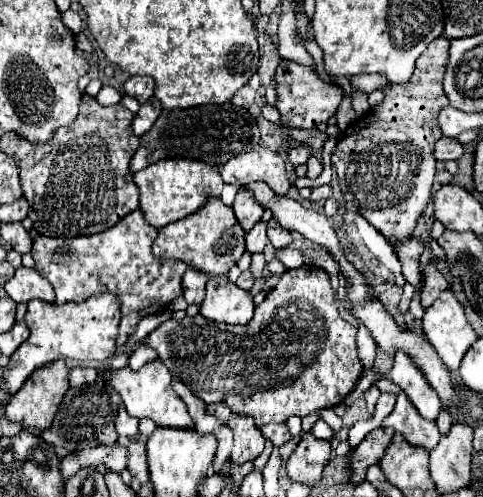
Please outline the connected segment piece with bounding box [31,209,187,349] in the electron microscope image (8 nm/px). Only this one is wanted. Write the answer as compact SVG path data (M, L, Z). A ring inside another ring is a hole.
M137 209L131 215L123 217L115 227L111 227L111 231L103 231L103 235L83 235L79 239L51 239L37 235L31 255L35 259L37 273L51 283L57 305L87 301L95 293L117 295L121 321L116 346L121 349L141 317L163 311L175 297L183 293L181 277L187 265L171 263L167 259L155 259L155 255L151 253L151 243L155 241L155 237L157 229L145 223L143 213Z

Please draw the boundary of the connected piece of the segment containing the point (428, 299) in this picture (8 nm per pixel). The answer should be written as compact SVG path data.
M429 261L427 267L423 269L423 279L425 279L425 287L421 293L421 307L427 309L441 295L441 291L445 291L449 287L449 283L437 271L437 265L433 261Z

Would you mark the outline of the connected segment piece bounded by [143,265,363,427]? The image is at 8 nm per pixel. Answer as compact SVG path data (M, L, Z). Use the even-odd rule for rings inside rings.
M303 265L299 269L287 269L277 287L255 309L253 335L241 325L211 323L209 319L195 315L181 321L169 319L161 323L143 339L143 343L159 351L159 359L167 363L171 375L187 385L199 399L205 403L223 401L233 413L249 415L255 419L255 425L261 427L263 423L285 423L291 415L305 417L315 409L337 407L351 393L363 373L363 365L357 357L355 335L357 329L339 317L325 269Z

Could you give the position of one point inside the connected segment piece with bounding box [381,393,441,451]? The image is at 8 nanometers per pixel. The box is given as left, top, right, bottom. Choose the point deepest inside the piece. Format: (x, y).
(404, 419)

